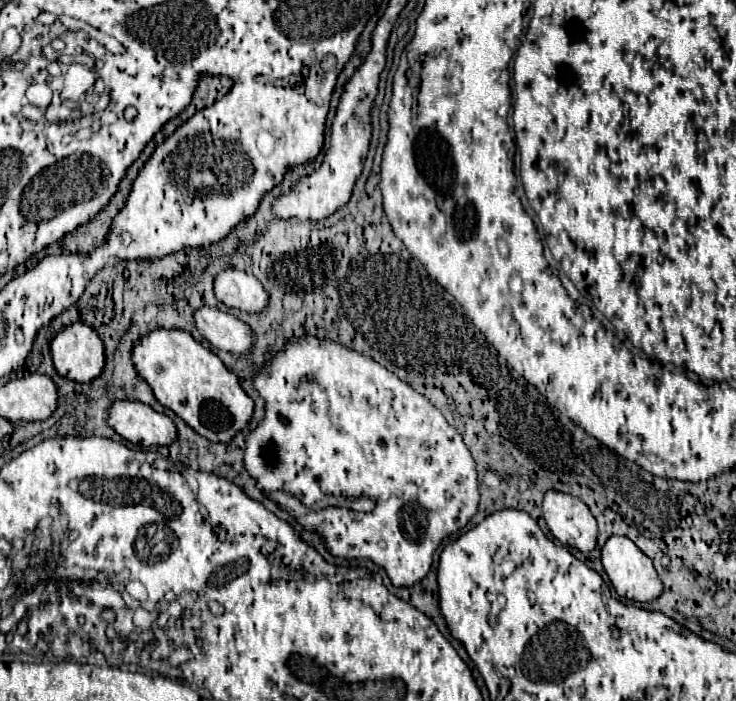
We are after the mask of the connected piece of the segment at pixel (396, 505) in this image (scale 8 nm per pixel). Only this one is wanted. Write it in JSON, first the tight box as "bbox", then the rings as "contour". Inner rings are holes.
{"bbox":[243,334,479,586],"contour":[[[307,334],[299,336],[299,338],[291,336],[285,342],[285,346],[275,352],[275,360],[271,362],[269,368],[271,368],[271,374],[263,374],[263,386],[255,386],[259,396],[265,400],[265,408],[263,408],[265,414],[259,420],[257,428],[245,436],[243,466],[245,466],[247,474],[257,482],[257,486],[261,488],[261,492],[265,496],[269,496],[275,490],[281,490],[289,496],[295,496],[297,500],[303,498],[303,506],[307,506],[307,514],[301,516],[299,524],[309,532],[317,532],[333,556],[367,558],[387,570],[387,576],[391,578],[393,586],[413,586],[413,584],[421,582],[431,568],[431,556],[437,550],[437,546],[441,544],[441,540],[445,536],[449,536],[451,532],[459,532],[475,516],[477,506],[479,506],[479,484],[475,480],[475,476],[477,476],[475,460],[473,460],[469,448],[465,446],[461,434],[445,420],[445,416],[423,394],[415,392],[407,382],[399,380],[391,370],[387,370],[379,362],[363,356],[361,352],[355,352],[355,350],[343,346],[341,342],[319,338],[319,336],[307,336]],[[329,496],[345,496],[347,500],[373,498],[375,502],[383,502],[383,504],[375,504],[375,510],[371,514],[361,514],[351,508],[333,506],[333,504],[325,502]]]}

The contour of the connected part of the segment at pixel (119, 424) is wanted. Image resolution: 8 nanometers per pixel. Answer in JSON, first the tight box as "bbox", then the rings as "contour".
{"bbox":[107,400,177,448],"contour":[[[115,400],[109,406],[107,424],[121,438],[145,448],[167,446],[177,436],[173,422],[165,414],[135,400]]]}

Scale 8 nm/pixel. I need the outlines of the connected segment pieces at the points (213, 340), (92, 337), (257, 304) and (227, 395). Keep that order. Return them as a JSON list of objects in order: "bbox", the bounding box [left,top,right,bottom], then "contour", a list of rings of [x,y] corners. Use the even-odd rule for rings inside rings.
[{"bbox":[193,306,253,354],"contour":[[[201,306],[193,312],[197,332],[215,348],[243,354],[253,344],[251,328],[229,312],[221,312],[215,306]]]},{"bbox":[51,322,103,382],"contour":[[[75,322],[63,328],[51,342],[51,358],[59,376],[73,382],[91,382],[103,370],[103,344],[93,328]]]},{"bbox":[213,268,267,312],"contour":[[[225,268],[213,278],[213,292],[219,302],[229,308],[259,312],[267,306],[267,294],[259,280],[235,268]]]},{"bbox":[131,328,253,442],"contour":[[[157,328],[137,338],[131,352],[137,376],[151,388],[157,402],[173,410],[195,432],[213,442],[229,442],[245,428],[253,414],[253,402],[239,386],[239,378],[189,332],[177,328]]]}]

